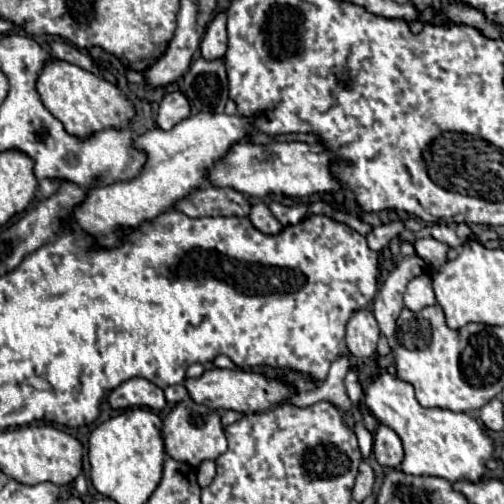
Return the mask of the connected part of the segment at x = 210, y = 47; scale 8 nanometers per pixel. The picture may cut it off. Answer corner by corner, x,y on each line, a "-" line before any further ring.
217,14
213,22
207,26
205,36
201,40
201,56
203,58
223,58
227,50
227,28
225,16

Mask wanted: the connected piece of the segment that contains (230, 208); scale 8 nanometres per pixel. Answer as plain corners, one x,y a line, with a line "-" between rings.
205,186
195,190
189,198
183,198
175,204
177,210
189,214
191,218
199,216
249,216
251,204
249,198
237,192
235,188

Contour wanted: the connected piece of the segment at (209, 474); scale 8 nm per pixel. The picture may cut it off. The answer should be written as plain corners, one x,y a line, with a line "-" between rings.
211,460
201,462
199,468
197,468
197,480
199,480
199,486
201,486
201,488
209,486
209,482
213,480
213,476
215,476
215,462
211,462

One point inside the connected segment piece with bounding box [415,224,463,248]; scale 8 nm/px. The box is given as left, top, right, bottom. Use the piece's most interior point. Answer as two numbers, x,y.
443,233

